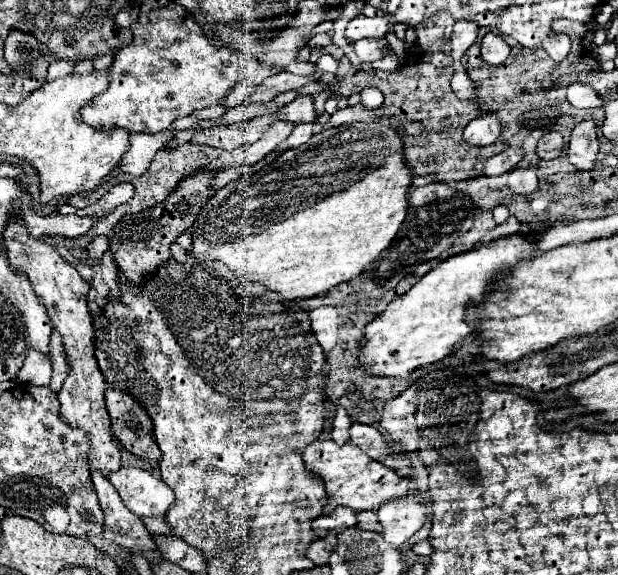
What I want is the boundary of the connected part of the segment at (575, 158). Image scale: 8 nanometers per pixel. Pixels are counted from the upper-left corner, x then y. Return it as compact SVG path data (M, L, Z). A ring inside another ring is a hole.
M583 121L579 123L569 139L569 161L577 169L593 169L595 157L599 153L599 141L597 141L597 131L593 121Z

